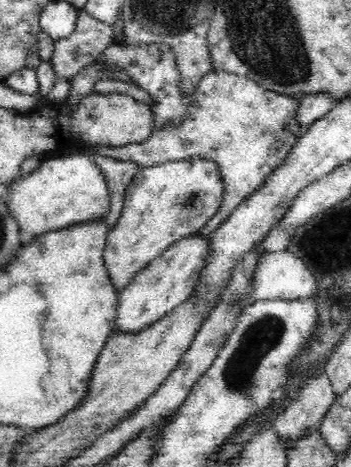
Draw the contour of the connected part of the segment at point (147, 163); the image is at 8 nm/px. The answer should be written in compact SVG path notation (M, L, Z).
M209 71L201 77L196 86L193 102L189 102L189 111L185 119L177 127L164 127L151 133L149 139L141 144L129 144L119 148L109 146L91 146L82 144L78 148L93 150L95 155L113 158L121 162L134 162L143 167L150 167L166 162L189 161L193 159L209 159L218 165L221 170L221 181L225 183L225 193L222 203L217 212L196 232L196 234L210 235L226 218L241 205L242 202L253 193L257 192L267 176L271 176L277 167L282 165L293 146L297 144L298 138L305 135L306 130L300 127L297 119L299 104L303 95L286 95L265 89L254 80L242 77L227 71Z

